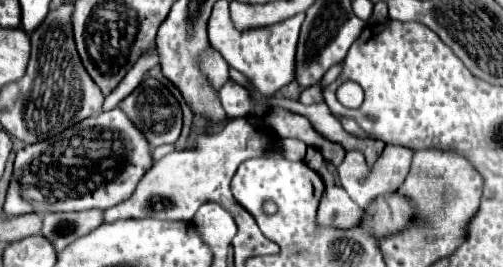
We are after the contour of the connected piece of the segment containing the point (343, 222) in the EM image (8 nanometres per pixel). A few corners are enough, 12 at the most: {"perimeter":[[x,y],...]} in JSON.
{"perimeter":[[327,187],[319,227],[350,229],[364,211],[339,187]]}

